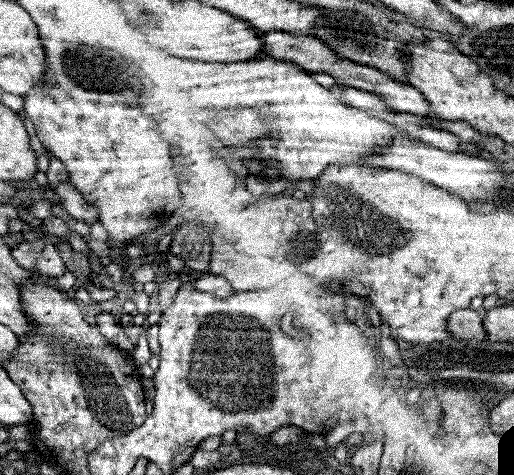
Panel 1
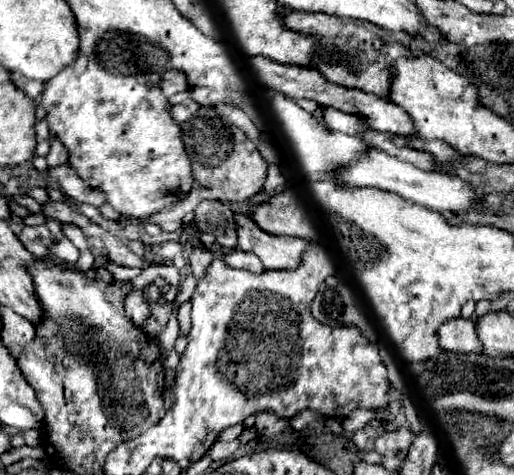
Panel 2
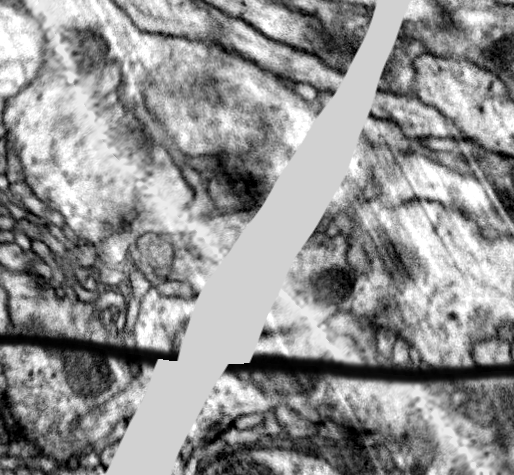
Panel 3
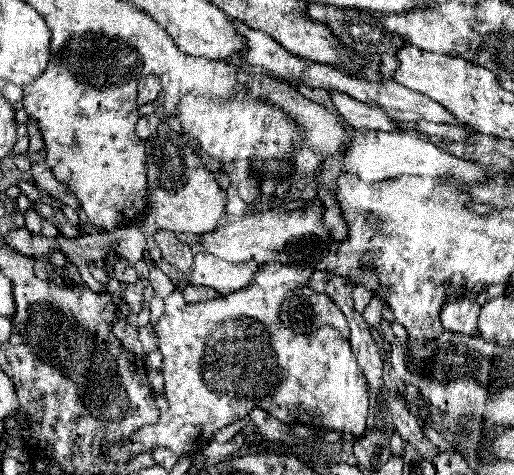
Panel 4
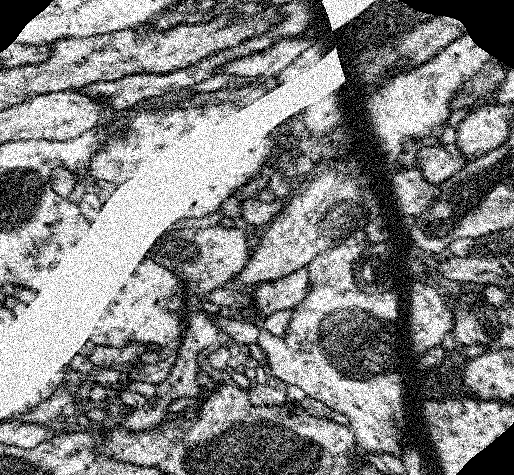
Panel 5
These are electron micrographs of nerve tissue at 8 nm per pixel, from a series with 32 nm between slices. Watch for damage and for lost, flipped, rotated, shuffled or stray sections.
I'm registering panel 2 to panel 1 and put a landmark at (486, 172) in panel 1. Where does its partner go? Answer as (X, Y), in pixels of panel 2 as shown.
(466, 191)

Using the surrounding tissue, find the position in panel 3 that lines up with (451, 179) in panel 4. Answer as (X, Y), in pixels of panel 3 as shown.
(456, 202)

